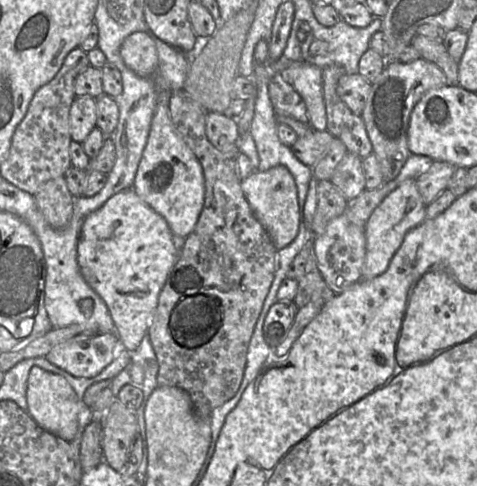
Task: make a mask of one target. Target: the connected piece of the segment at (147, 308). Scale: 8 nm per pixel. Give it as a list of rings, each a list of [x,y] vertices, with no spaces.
[[[131,188],[123,190],[97,211],[86,217],[77,244],[77,261],[80,272],[89,286],[104,300],[116,326],[116,336],[125,349],[135,350],[152,322],[159,294],[168,274],[179,259],[184,238],[175,236],[166,220],[154,211]]]

